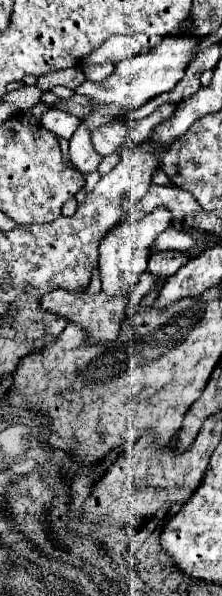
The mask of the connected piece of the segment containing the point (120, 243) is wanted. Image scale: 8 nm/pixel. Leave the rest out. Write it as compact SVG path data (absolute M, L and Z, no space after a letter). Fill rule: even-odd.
M156 208L146 218L138 220L138 222L120 222L116 228L112 228L106 234L106 252L100 252L98 272L100 272L100 278L102 278L102 290L108 296L130 294L136 288L136 284L140 280L140 274L146 270L154 240L170 224L172 224L172 214L168 214L164 208L162 210Z

